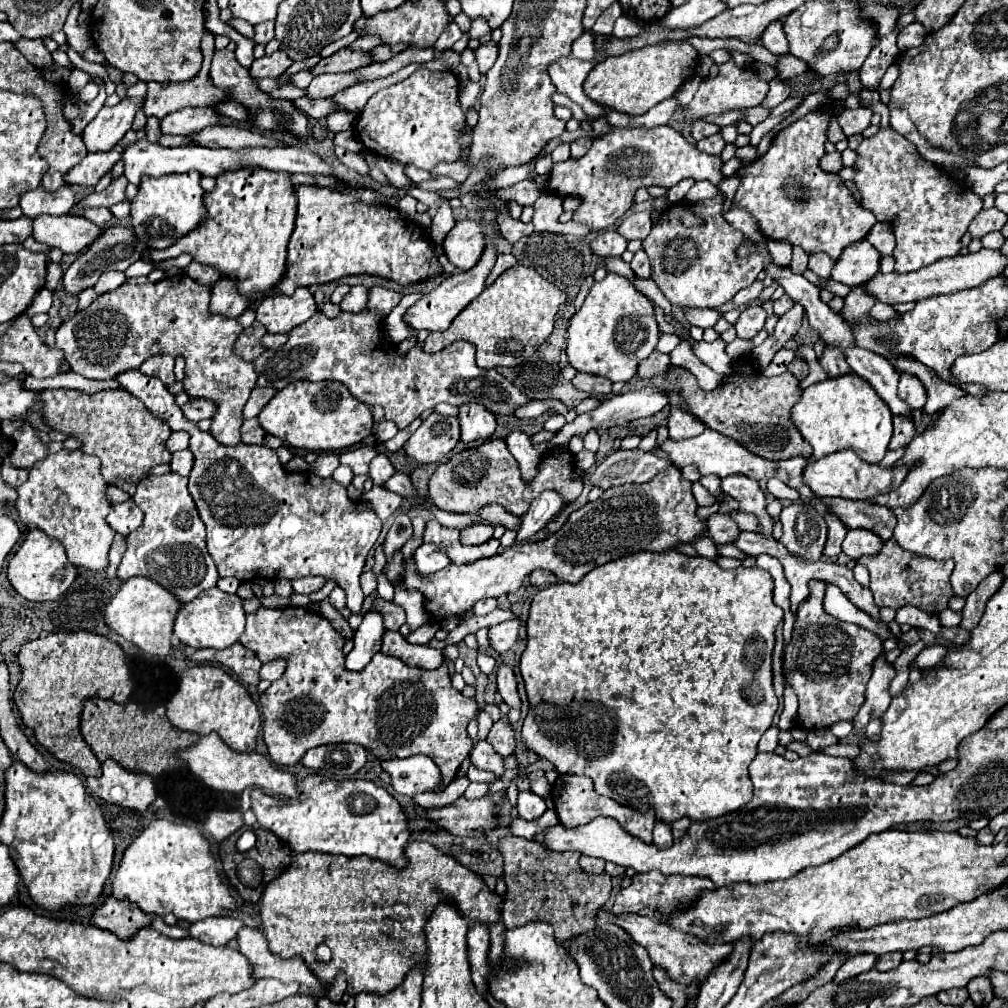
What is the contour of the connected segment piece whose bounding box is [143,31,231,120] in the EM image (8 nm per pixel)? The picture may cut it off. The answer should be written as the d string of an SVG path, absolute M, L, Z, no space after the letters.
M206 31L202 38L201 50L204 59L201 70L197 72L195 78L191 78L191 80L187 80L187 82L169 82L167 88L165 88L161 82L147 82L147 96L149 96L149 98L147 98L145 106L143 106L143 112L145 112L147 118L155 116L155 118L161 120L161 118L167 116L169 112L179 110L179 108L185 108L185 106L195 106L195 108L197 108L197 106L209 106L209 108L215 108L217 104L231 100L229 94L225 94L225 90L221 90L221 88L213 86L213 82L211 82L211 78L209 78L209 70L213 52L215 51L215 44L214 35L208 31Z

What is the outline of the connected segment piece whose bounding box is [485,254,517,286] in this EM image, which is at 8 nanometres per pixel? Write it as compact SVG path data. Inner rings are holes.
M499 254L499 256L497 256L497 262L495 262L495 266L493 266L493 270L491 270L489 280L487 280L485 286L493 284L493 282L497 280L499 274L503 274L507 268L511 268L511 266L515 266L515 264L517 264L517 258L515 258L513 254Z

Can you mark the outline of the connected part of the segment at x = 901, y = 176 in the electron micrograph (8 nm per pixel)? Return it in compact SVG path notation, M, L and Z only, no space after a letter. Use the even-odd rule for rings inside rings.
M891 126L881 128L873 138L865 138L857 146L857 162L853 168L857 174L853 176L853 184L857 186L861 194L861 206L871 210L877 218L877 222L887 222L893 228L893 234L897 238L897 246L893 250L895 258L895 272L907 274L915 272L923 266L929 266L931 262L937 262L941 258L957 256L961 250L961 238L967 232L971 220L977 216L977 212L983 208L981 198L961 180L955 180L951 174L947 174L943 168L933 166L931 162L925 162L915 144L911 144L907 138L897 134Z

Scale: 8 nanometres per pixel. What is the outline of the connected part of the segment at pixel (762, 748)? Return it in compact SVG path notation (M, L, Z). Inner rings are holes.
M771 726L771 728L763 734L763 738L759 740L759 752L773 752L775 746L777 746L777 734L779 734L779 728Z

